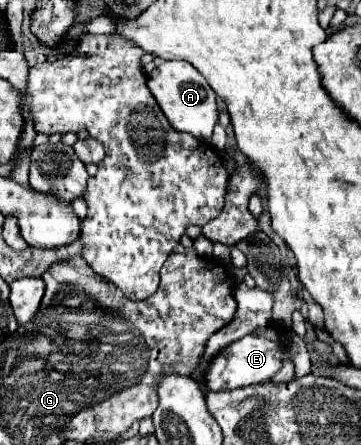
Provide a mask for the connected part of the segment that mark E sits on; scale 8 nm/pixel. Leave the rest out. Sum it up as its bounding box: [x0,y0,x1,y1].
[208,335,282,391]

